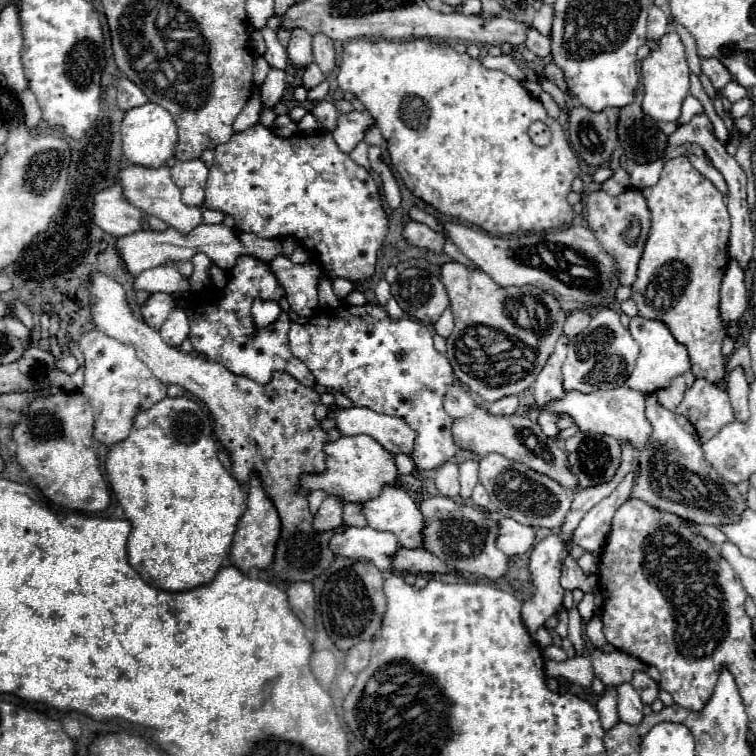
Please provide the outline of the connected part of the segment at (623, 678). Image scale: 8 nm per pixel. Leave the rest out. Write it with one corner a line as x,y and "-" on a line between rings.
594,650
590,654
590,660
592,660
592,666
594,666
594,674
606,686
612,686
612,688
616,688
616,686
620,686
624,682
630,682
634,672
648,668
642,660
630,656
630,654
622,652
622,650
616,650
612,654

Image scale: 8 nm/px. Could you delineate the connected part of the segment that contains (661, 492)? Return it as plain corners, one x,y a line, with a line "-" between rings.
656,394
646,396
646,418
650,420
654,432
646,446
638,452
638,476
630,498
644,500
656,510
672,512
698,524
718,526
722,520
734,520
734,516
746,508
746,502
734,484
722,480
714,472
696,438
678,426
674,414
658,402

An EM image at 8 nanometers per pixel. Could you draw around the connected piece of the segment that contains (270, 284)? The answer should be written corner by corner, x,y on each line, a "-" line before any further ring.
240,256
230,276
232,278
226,284
226,294
222,298
216,298
210,304
208,300
194,300
194,304
186,308
190,318
194,318
194,322
190,322
190,342
194,350
214,362
224,364
232,374
246,376
260,384
268,384
276,372
288,372
302,384
314,388
316,384
314,374
306,368
306,364
302,364
302,360
298,360
290,352
290,346
286,344
286,328
290,326
290,318
278,318
268,328
258,330
258,334
252,338
254,332
254,322
250,316
252,302
256,298
278,302
278,298
284,296
282,288
278,286
266,264
252,256

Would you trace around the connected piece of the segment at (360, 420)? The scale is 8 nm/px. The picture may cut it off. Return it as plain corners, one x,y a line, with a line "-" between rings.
328,408
328,416
336,420
336,430
342,436
366,434
372,436
384,450
392,454
410,454
416,432
398,416
378,414
370,408

